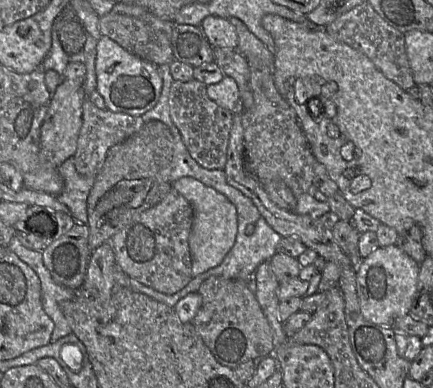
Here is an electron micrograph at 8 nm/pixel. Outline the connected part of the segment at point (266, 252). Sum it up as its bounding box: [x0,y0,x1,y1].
[128,216,282,308]

